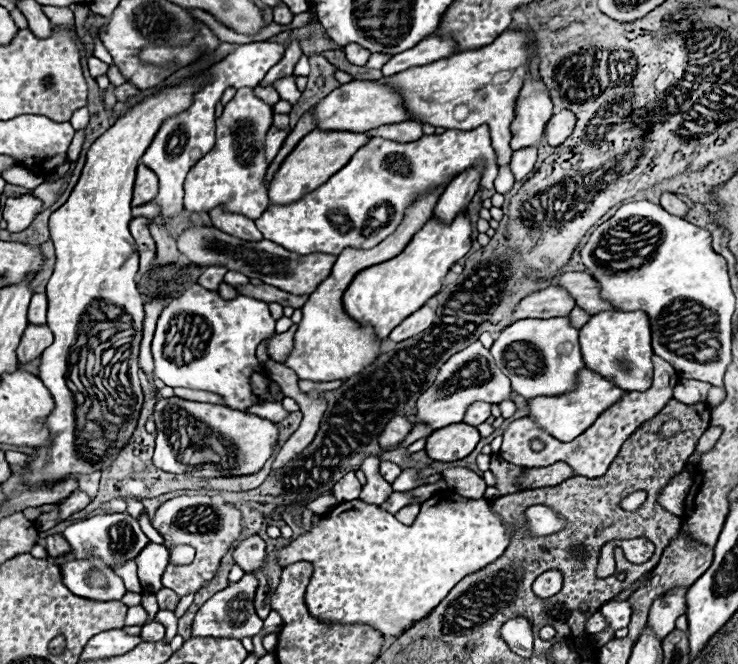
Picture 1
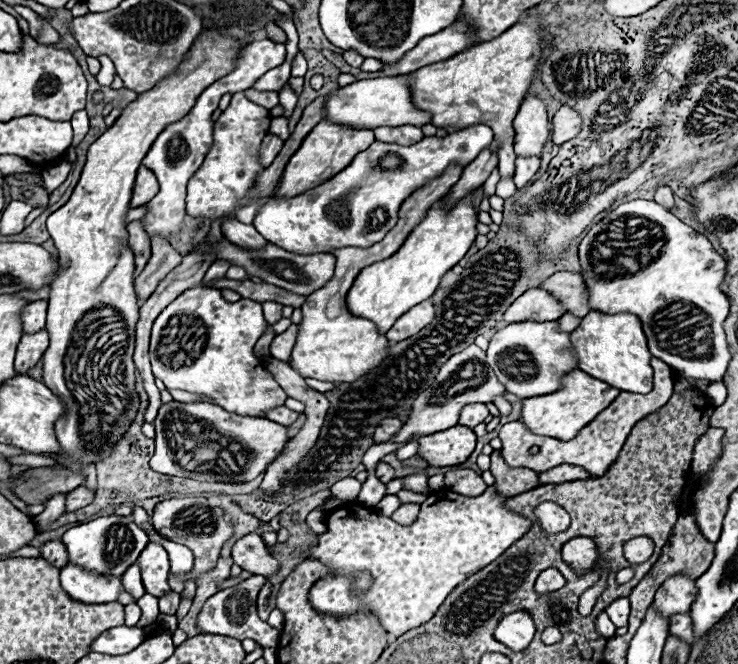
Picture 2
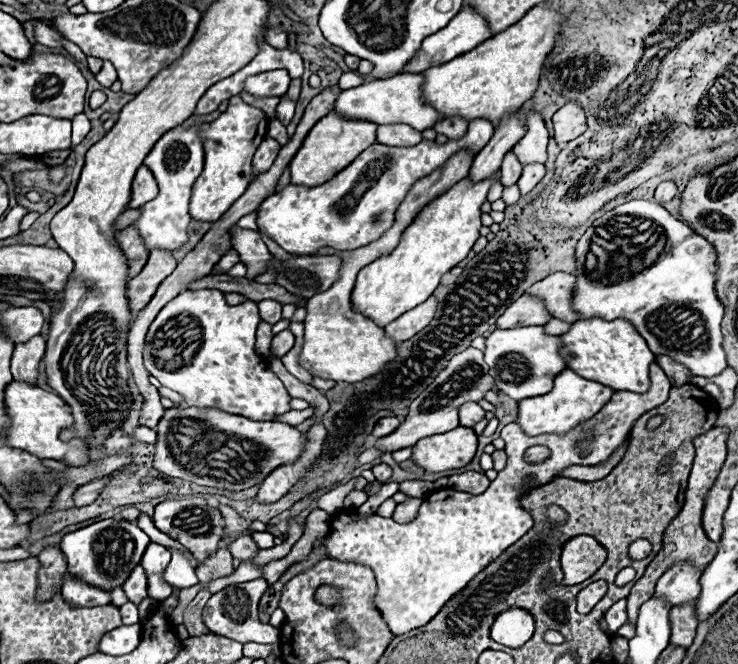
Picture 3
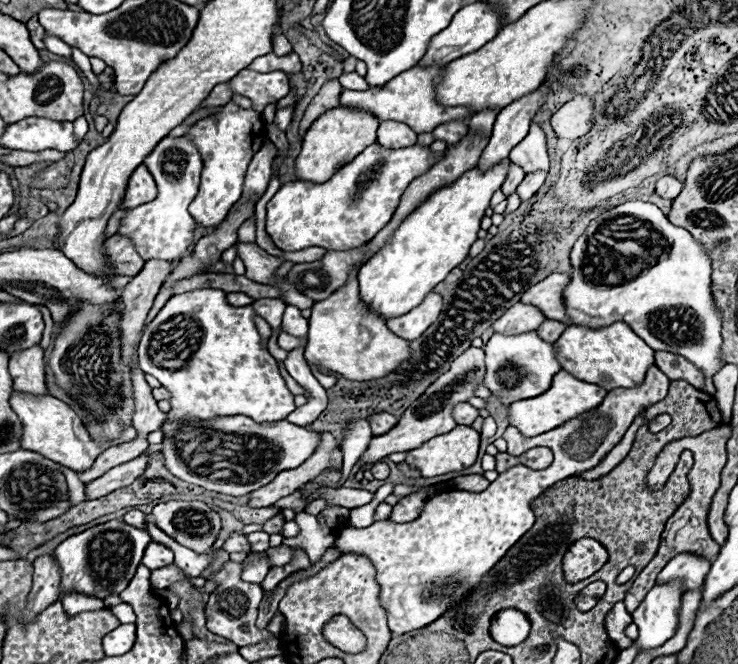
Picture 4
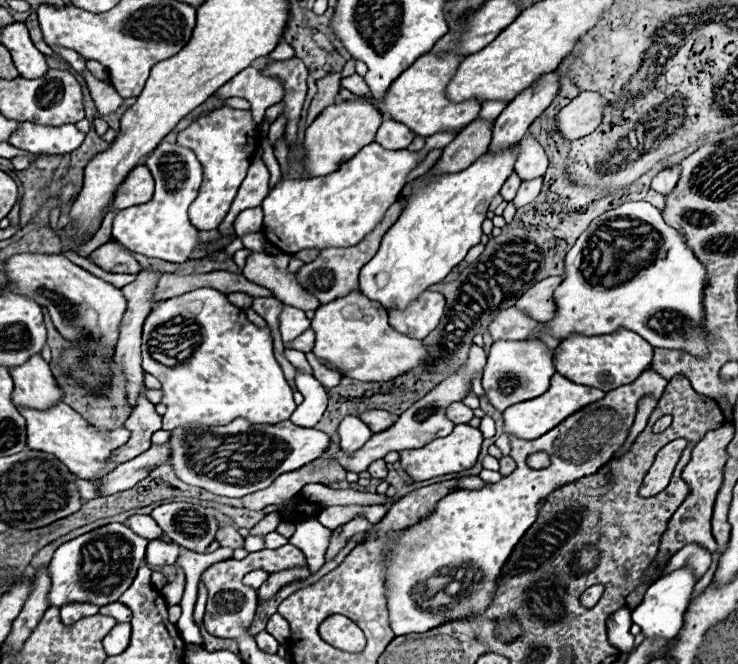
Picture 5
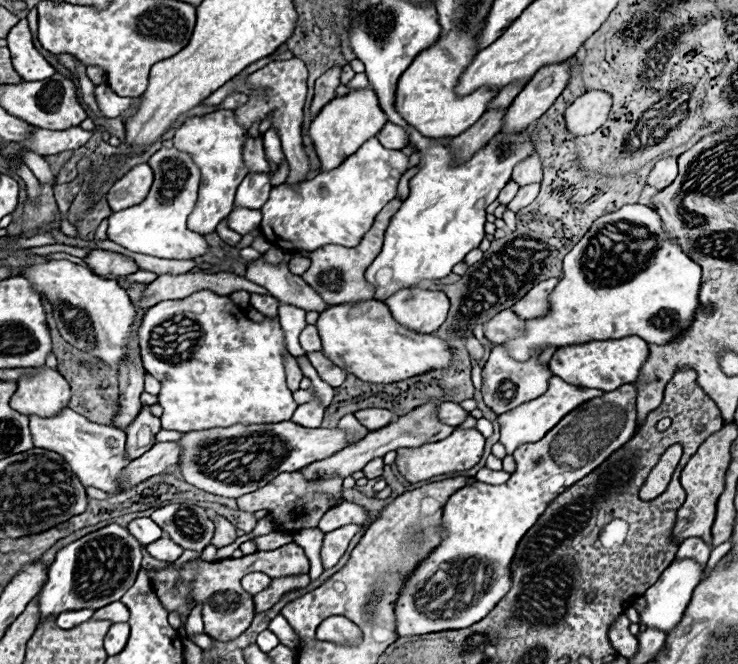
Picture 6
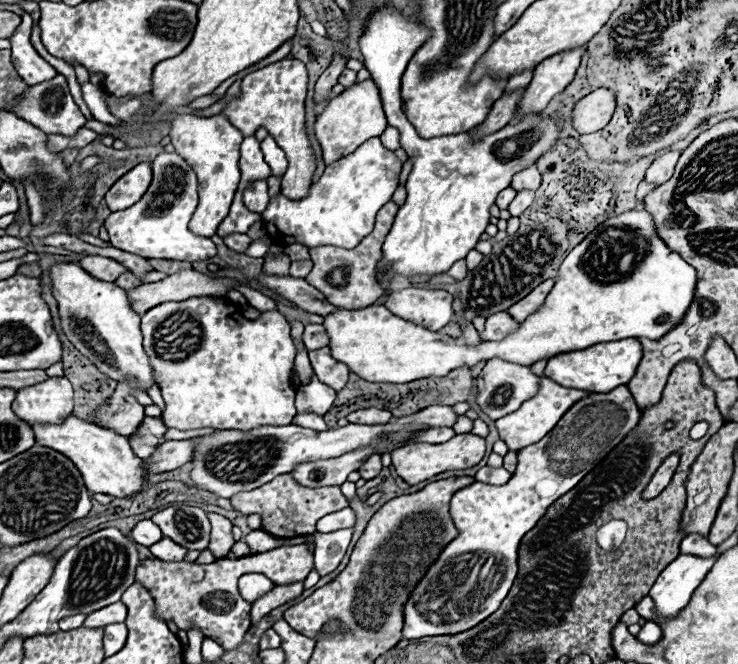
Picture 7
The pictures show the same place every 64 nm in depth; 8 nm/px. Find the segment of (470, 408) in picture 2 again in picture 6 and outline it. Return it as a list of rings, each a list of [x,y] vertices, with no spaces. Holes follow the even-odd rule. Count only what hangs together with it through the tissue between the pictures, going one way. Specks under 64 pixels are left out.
[[[444,402],[444,404],[440,404],[440,406],[438,406],[436,416],[438,416],[438,420],[440,420],[440,422],[456,426],[456,424],[460,424],[460,420],[464,420],[464,416],[468,416],[468,412],[464,412],[464,410],[460,408],[460,404]]]

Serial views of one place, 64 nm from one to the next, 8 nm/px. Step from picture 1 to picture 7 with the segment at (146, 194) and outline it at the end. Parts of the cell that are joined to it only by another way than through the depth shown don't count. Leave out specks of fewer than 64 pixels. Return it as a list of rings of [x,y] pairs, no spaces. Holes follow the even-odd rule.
[[[142,162],[136,168],[132,168],[128,174],[124,174],[106,194],[106,202],[108,208],[112,212],[118,212],[120,208],[128,208],[132,204],[136,204],[136,200],[140,200],[140,196],[144,196],[144,192],[148,190],[148,184],[152,180],[152,170],[150,170],[150,162]]]

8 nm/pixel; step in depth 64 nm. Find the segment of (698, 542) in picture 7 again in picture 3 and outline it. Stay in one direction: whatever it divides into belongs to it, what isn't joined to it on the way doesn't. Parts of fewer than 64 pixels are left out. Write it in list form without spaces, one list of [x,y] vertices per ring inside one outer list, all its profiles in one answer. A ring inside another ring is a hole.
[[[676,562],[666,570],[666,576],[660,576],[656,594],[670,600],[672,606],[694,600],[700,594],[700,576],[702,570],[698,570],[694,564]]]

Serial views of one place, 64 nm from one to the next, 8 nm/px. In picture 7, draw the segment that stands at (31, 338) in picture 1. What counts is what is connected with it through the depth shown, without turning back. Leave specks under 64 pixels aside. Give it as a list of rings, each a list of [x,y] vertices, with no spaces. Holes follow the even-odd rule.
[[[60,376],[60,378],[48,378],[46,382],[34,384],[30,388],[24,388],[16,394],[16,400],[12,402],[14,414],[24,420],[26,424],[60,424],[72,414],[72,386],[70,382]]]

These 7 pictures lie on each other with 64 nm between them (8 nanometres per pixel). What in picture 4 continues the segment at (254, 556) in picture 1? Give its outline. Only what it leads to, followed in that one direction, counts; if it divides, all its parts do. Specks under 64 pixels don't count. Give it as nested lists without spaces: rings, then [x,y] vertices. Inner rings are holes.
[[[232,532],[232,534],[226,538],[226,542],[224,542],[222,548],[224,548],[226,552],[250,552],[250,544],[248,544],[246,536],[244,536],[244,534],[238,534],[238,532]],[[286,564],[286,566],[280,566],[280,568],[274,568],[274,570],[270,570],[268,572],[268,576],[264,578],[264,582],[262,582],[262,590],[264,590],[264,594],[268,594],[268,592],[272,592],[284,578],[288,578],[292,572],[290,572],[290,564]]]

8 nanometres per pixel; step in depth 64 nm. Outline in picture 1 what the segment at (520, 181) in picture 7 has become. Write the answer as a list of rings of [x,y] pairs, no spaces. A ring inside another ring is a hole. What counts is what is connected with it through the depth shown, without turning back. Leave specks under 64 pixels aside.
[[[528,74],[528,78],[524,80],[524,88],[518,94],[516,112],[512,120],[512,142],[510,142],[512,150],[538,146],[538,142],[544,138],[544,128],[550,118],[552,118],[552,102],[546,96],[546,86],[542,84],[542,80],[532,80],[532,76]]]

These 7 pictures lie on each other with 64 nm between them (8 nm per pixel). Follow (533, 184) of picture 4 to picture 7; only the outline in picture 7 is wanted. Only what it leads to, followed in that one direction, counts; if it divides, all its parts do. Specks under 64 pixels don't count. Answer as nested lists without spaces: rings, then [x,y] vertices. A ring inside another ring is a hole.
[[[520,192],[516,198],[514,198],[514,202],[510,204],[510,214],[512,216],[522,216],[522,212],[530,206],[534,202],[534,192]]]

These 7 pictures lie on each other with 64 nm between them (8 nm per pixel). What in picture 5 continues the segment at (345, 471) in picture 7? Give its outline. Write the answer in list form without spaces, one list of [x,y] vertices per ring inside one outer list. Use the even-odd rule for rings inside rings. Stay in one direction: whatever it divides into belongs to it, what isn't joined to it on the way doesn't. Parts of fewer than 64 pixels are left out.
[[[472,344],[470,346],[470,354],[468,354],[468,362],[466,366],[462,366],[456,374],[448,376],[444,382],[440,382],[440,386],[436,386],[436,390],[428,392],[428,396],[424,396],[422,400],[418,400],[416,404],[412,404],[412,408],[408,408],[404,414],[400,414],[400,418],[386,428],[384,432],[376,432],[370,436],[370,440],[358,448],[352,456],[348,456],[346,452],[336,452],[336,462],[346,470],[346,472],[364,472],[374,460],[384,458],[388,452],[400,452],[400,450],[412,450],[412,448],[422,448],[424,444],[436,440],[436,438],[444,438],[452,432],[454,424],[444,416],[444,408],[448,404],[452,404],[452,400],[464,400],[466,390],[470,386],[470,380],[474,374],[480,374],[484,370],[486,364],[486,352],[484,348]]]

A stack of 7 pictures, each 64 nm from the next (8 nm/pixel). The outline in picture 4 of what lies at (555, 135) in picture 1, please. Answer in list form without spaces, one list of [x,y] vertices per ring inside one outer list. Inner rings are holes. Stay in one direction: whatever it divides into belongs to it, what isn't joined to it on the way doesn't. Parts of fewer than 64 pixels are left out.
[[[574,96],[554,116],[552,128],[562,140],[576,140],[590,132],[594,124],[594,100],[590,96]]]

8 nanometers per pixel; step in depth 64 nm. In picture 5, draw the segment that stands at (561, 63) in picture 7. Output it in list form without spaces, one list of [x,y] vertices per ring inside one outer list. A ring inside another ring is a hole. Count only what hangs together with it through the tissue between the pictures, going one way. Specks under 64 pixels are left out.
[[[552,70],[542,74],[536,84],[520,92],[508,108],[496,118],[494,134],[490,152],[498,152],[504,148],[510,148],[512,144],[520,142],[522,136],[528,132],[528,126],[552,104],[560,90],[560,72]]]

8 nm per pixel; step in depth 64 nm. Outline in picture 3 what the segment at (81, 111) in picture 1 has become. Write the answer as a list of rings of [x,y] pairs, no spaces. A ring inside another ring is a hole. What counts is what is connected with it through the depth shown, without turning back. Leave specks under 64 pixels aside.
[[[84,114],[74,116],[74,118],[72,118],[72,144],[78,146],[78,144],[86,138],[88,132],[90,132],[90,122],[88,122],[88,118],[86,118]]]

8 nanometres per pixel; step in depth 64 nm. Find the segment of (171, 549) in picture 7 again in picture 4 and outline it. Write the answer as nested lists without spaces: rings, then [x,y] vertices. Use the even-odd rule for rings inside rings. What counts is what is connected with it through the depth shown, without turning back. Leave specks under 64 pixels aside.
[[[150,542],[146,552],[144,552],[144,558],[142,558],[142,564],[148,566],[150,570],[158,570],[158,568],[164,568],[168,564],[174,562],[174,552],[158,542]]]

